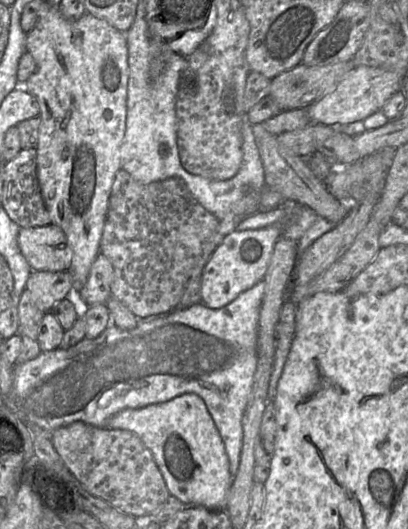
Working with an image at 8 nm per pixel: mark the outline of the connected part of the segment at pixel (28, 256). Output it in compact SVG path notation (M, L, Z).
M58 226L21 228L18 245L32 271L69 271L73 251Z

